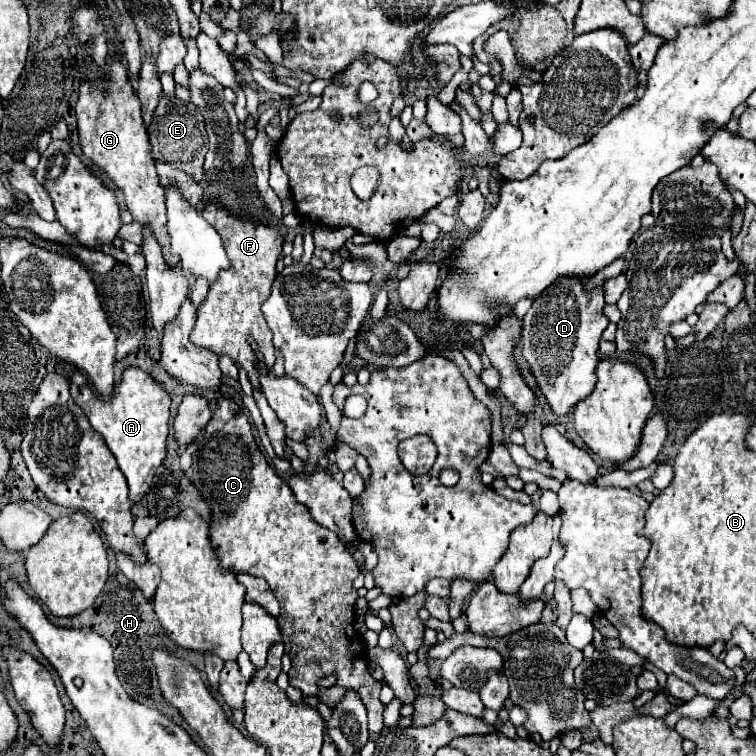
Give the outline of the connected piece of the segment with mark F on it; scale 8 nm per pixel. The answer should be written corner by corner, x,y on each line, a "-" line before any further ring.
206,206
204,218
216,228
220,238
224,240
230,268
218,274
204,304
200,306
196,326
190,334
190,342
208,348
218,356
232,358
238,368
246,370
252,386
260,390
256,372
256,352
252,350
248,336
251,336
259,346
264,363
272,366
276,360
272,333
268,330
266,318
260,308
266,302
276,280
276,260
282,252
282,234
268,224
252,224
248,220
234,218
226,210
220,210
216,206

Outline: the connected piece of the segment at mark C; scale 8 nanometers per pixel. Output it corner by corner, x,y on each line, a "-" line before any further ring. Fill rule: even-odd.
220,398
216,402
216,410
212,420
208,422
204,436
194,454
192,466
192,482
198,486
204,500
210,506
210,544
212,550
222,564
222,568
240,574
246,572
250,576
262,576
276,600
280,602
278,624
282,634
290,638
290,658
292,668
288,672
290,684
302,690
304,696
318,696
326,706
334,708
338,700
344,698
346,690
358,692
360,700
368,710
368,726
372,732
382,732
382,712
384,704
378,700
382,684
372,678
368,672
368,660
364,654
364,644
360,634
354,630
354,604
358,592
352,586
352,580
358,576
358,566
352,560
348,546
330,530
318,526
310,520
306,506
302,506
292,494
290,486
276,474
274,468
268,466
266,458
258,450
252,426
248,416
240,410
240,406
230,398
-
326,676
336,676
336,684
332,688
320,688
320,680

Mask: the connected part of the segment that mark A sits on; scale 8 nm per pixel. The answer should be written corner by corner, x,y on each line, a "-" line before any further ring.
140,368
124,370
122,384
116,396
100,398
86,384
70,384
70,394
88,416
92,428
104,438
106,446
114,454
122,474
128,480
130,502
140,502
152,484
156,468
166,458
166,436
170,430
170,394
158,382
154,382
150,374
142,372

